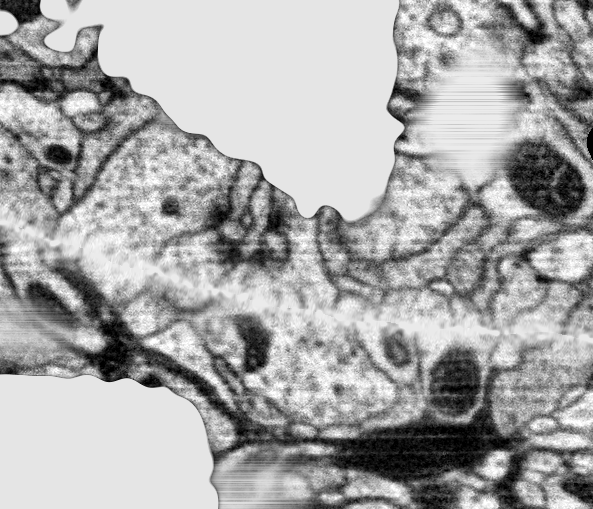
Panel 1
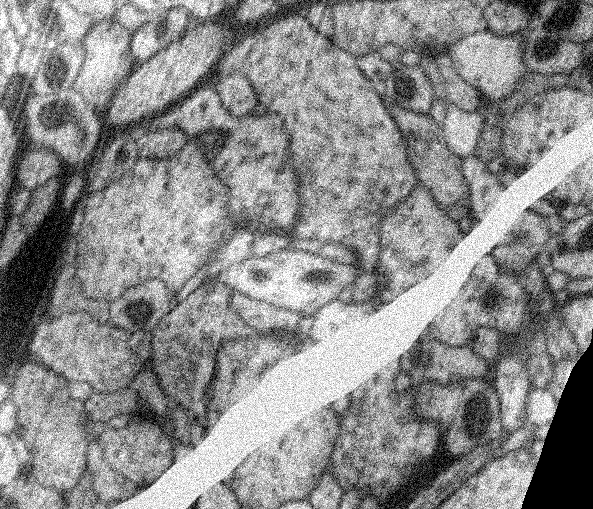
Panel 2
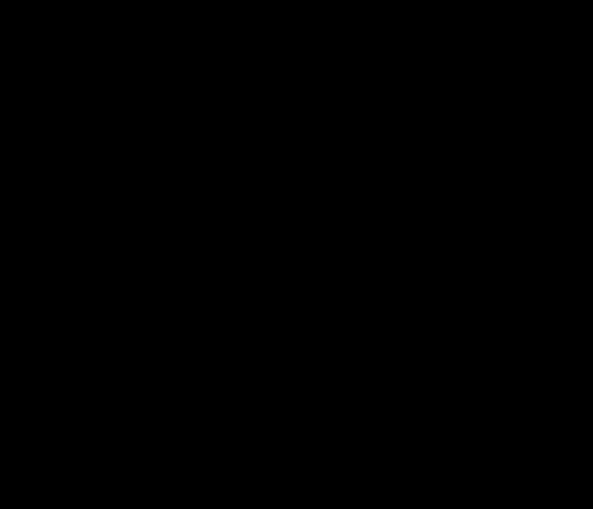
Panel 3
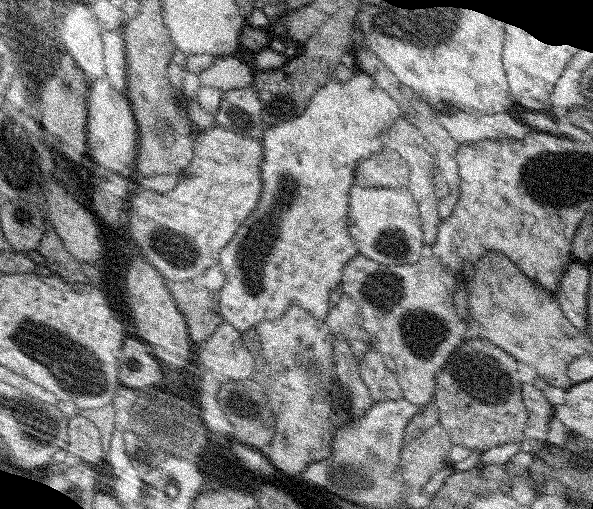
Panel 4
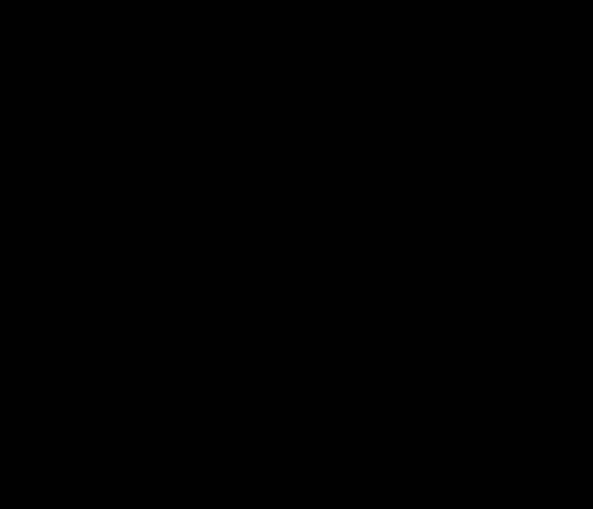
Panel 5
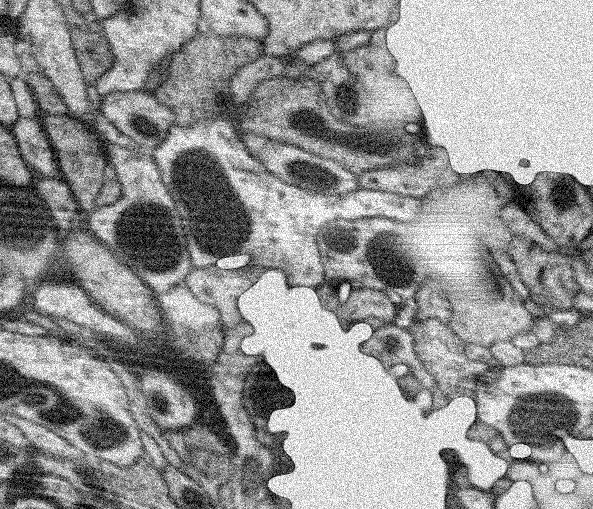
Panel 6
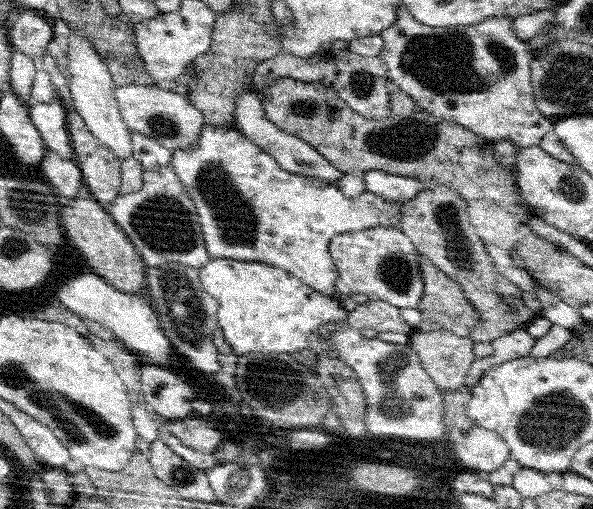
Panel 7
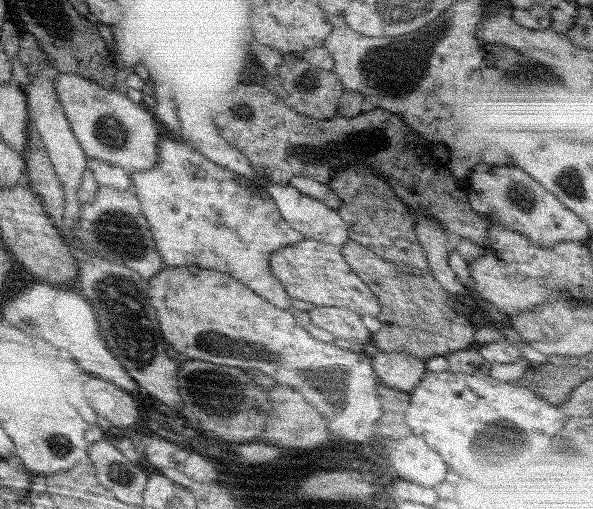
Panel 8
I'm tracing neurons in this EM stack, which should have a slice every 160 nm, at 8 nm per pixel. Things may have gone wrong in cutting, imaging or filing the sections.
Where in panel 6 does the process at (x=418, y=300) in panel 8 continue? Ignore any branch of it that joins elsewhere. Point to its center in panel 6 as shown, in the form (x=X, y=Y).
(x=432, y=301)

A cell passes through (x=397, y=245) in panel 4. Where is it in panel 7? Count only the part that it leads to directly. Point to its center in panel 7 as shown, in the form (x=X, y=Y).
(x=294, y=154)

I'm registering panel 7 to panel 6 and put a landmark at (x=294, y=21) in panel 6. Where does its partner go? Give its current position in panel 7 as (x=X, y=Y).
(x=315, y=17)

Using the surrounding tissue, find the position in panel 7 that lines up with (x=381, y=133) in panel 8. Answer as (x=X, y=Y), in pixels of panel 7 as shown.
(x=441, y=119)

